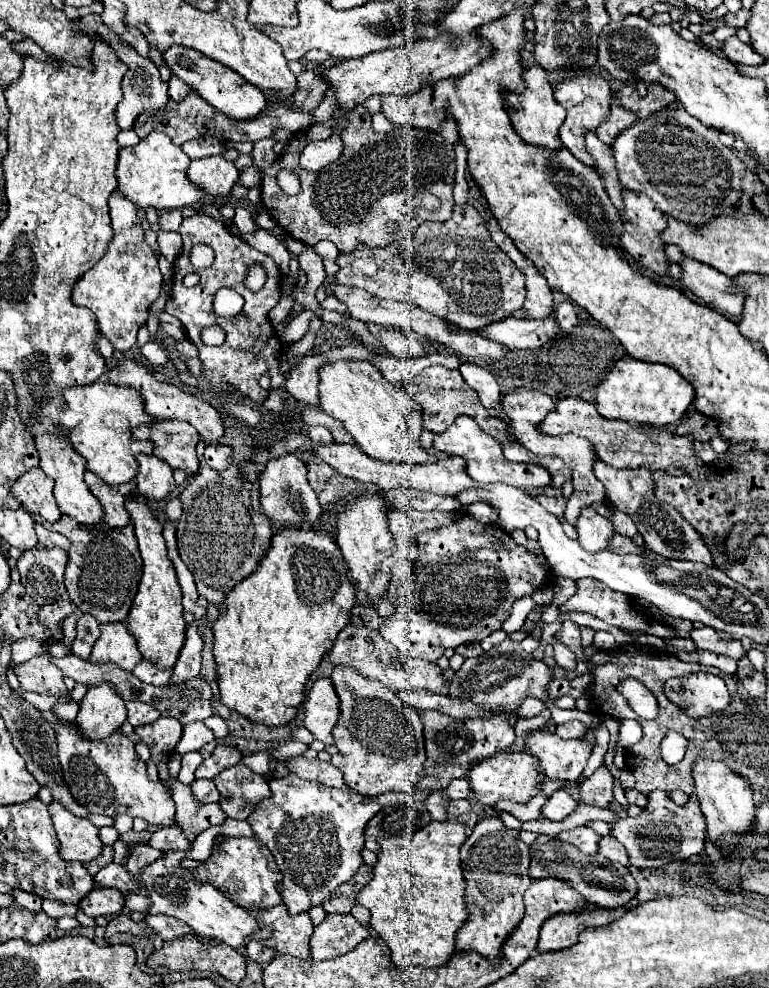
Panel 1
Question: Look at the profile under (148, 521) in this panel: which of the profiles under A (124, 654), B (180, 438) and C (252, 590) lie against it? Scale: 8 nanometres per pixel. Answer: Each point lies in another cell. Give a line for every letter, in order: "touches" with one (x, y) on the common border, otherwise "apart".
A: touches (134, 638)
B: apart
C: apart

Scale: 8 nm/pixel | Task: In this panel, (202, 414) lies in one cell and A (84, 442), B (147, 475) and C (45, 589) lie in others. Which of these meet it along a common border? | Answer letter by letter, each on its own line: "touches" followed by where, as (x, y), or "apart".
A: touches (136, 392)
B: apart
C: apart

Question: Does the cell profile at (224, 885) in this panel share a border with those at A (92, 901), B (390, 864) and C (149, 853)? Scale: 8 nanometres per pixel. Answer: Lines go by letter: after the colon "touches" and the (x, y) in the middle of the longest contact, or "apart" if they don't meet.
A: apart
B: apart
C: apart

